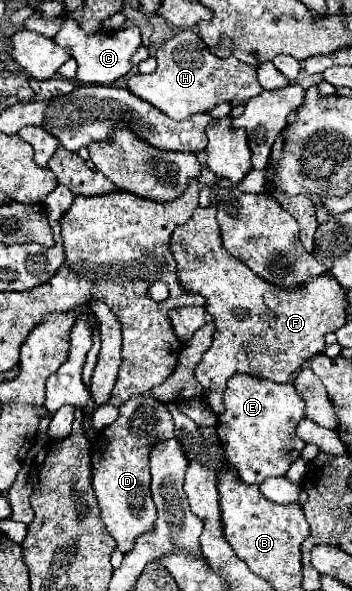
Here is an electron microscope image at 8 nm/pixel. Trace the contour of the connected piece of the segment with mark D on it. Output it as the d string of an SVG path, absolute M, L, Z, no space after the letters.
M149 394L133 396L119 406L119 418L107 428L99 430L93 440L91 462L93 462L93 490L99 502L101 520L107 532L115 538L117 548L127 554L139 536L153 530L157 520L157 508L151 498L151 474L149 474L149 452L157 440L175 436L175 424L169 410L153 400Z

